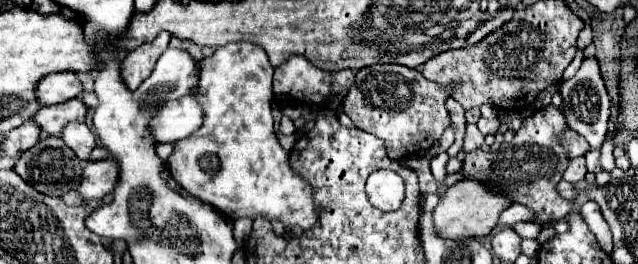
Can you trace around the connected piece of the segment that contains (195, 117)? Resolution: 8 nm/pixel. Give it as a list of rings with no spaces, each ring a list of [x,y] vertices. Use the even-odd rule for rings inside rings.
[[[185,95],[167,101],[151,121],[151,131],[157,143],[175,143],[189,137],[203,123],[203,107],[195,95]]]

